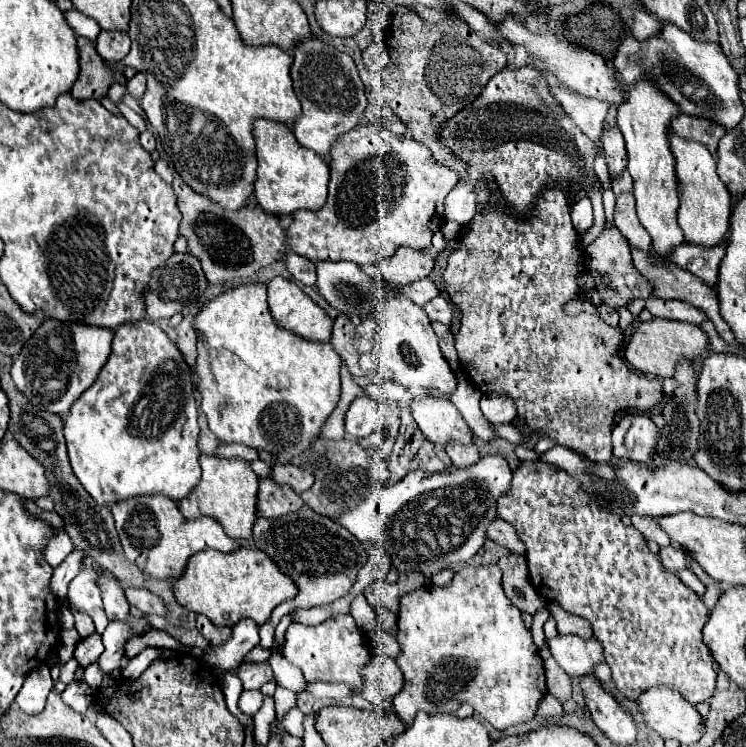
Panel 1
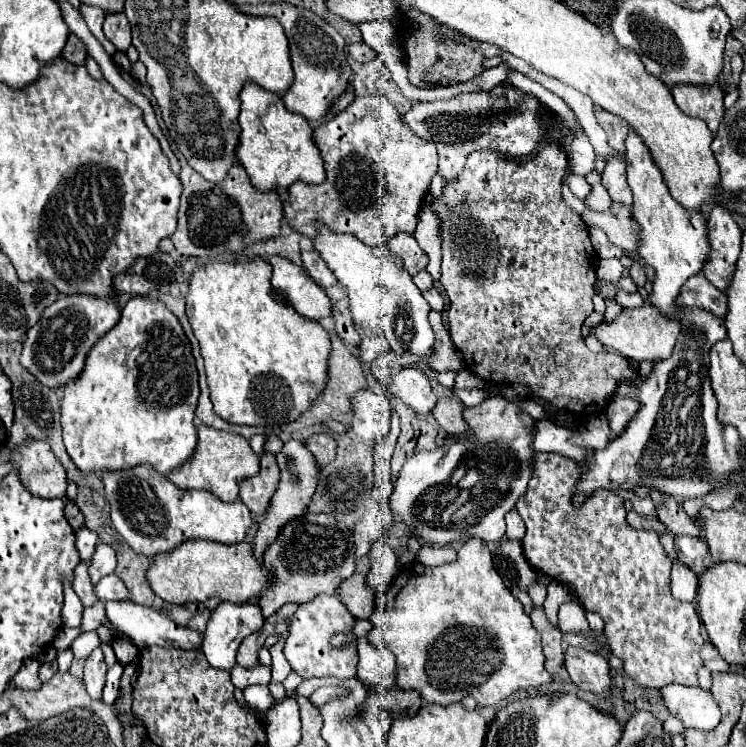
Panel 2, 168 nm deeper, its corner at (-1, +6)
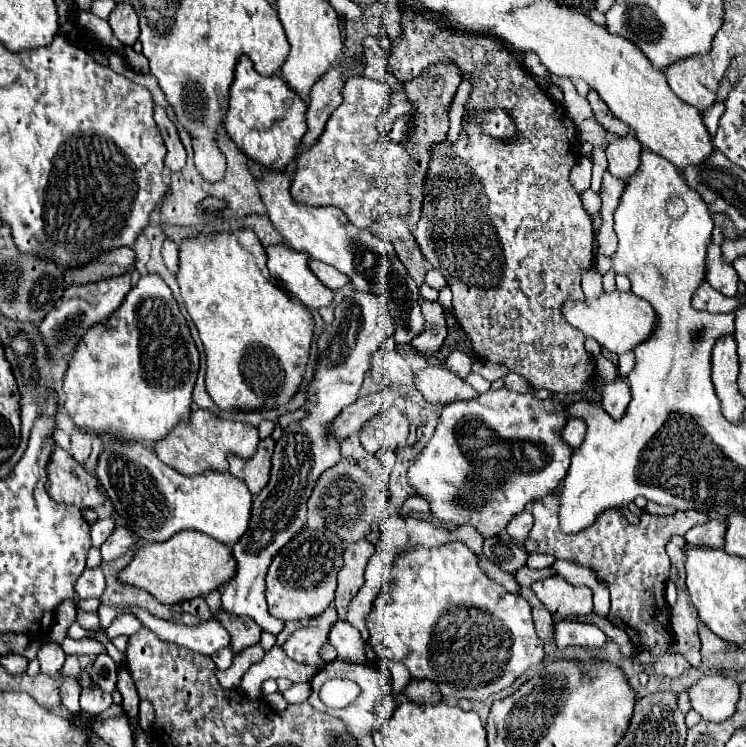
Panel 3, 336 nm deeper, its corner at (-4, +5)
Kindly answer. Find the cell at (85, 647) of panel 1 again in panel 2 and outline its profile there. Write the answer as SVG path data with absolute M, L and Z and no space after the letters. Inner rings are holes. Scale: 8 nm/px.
M122 634L121 636L115 636L113 650L115 650L115 654L117 654L117 662L121 662L123 665L131 662L139 653L137 646Z

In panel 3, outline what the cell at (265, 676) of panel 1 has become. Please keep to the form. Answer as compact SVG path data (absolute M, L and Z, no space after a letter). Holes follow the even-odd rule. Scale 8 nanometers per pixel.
M222 611L218 613L218 619L230 633L230 647L234 649L234 653L242 653L246 647L260 643L262 627L258 627L258 623L254 623L252 619L226 615Z

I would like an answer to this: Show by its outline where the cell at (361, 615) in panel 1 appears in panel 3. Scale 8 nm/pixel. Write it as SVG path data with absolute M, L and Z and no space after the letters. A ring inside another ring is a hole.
M302 529L272 559L266 573L266 603L272 617L282 621L302 621L320 615L334 599L336 577L344 567L344 543L334 531Z

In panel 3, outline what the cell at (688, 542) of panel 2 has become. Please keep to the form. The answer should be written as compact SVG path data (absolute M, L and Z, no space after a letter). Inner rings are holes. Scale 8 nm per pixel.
M710 519L704 525L692 527L684 539L686 547L706 547L706 549L722 549L722 533L726 531L724 519Z

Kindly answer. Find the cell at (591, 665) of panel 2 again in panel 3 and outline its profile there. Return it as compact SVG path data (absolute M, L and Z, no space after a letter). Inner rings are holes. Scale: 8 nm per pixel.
M570 619L556 623L556 645L560 649L570 647L570 645L600 649L606 645L606 641L608 641L608 637L596 625L576 623Z

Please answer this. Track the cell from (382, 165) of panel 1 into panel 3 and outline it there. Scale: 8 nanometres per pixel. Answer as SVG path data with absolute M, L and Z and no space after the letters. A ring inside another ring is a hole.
M350 77L344 85L344 101L342 105L330 115L324 133L318 137L314 147L302 149L296 163L296 173L290 185L290 193L296 203L312 205L312 207L338 207L348 217L348 221L360 229L372 229L376 219L384 213L408 217L410 213L410 175L414 173L410 163L412 157L406 151L406 145L398 145L382 137L378 129L378 117L390 107L390 91L386 83L366 79L366 77Z

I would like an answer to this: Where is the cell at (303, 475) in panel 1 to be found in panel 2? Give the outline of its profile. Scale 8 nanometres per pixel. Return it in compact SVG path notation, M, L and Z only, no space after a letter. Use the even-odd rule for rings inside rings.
M313 434L307 440L307 448L313 452L313 456L317 458L319 466L323 468L325 464L329 464L335 458L337 440L331 434Z

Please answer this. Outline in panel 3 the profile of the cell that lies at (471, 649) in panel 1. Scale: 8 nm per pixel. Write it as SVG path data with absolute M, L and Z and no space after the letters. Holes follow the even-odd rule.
M462 541L436 549L410 549L402 553L390 573L390 581L378 593L366 617L370 647L382 659L400 661L412 679L430 679L440 687L444 699L484 701L508 689L528 667L542 663L544 643L536 635L534 617L524 597L508 593L478 565L478 555Z

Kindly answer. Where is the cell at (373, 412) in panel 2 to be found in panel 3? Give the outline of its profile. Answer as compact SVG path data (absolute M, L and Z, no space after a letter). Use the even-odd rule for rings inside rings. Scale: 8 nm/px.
M398 407L380 411L370 421L364 423L360 431L360 443L368 453L378 453L380 449L398 449L406 443L408 419Z

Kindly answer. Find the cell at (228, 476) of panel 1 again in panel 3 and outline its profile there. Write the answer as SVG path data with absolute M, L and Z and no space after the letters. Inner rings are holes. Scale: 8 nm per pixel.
M198 409L192 411L190 423L178 423L170 435L162 443L156 443L154 451L162 463L172 467L174 471L182 475L204 475L206 471L218 471L226 473L228 471L228 455L238 455L242 459L254 457L256 447L258 447L258 431L252 425L246 423L234 423L226 419L218 419L210 411Z

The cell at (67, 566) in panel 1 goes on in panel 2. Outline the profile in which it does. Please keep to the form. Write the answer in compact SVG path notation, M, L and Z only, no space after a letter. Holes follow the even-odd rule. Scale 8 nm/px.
M81 528L77 532L77 550L81 554L81 560L89 560L93 556L95 546L97 546L97 540L99 540L99 536L93 530Z

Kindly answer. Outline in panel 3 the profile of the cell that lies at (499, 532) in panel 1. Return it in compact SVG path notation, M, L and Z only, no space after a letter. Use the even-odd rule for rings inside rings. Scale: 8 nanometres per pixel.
M524 509L522 513L518 513L518 515L512 517L512 521L508 523L506 531L508 531L508 535L510 535L514 541L524 543L526 537L528 537L528 533L530 533L530 529L532 529L532 521L534 521L534 519L532 519L532 513L530 513L528 509Z

